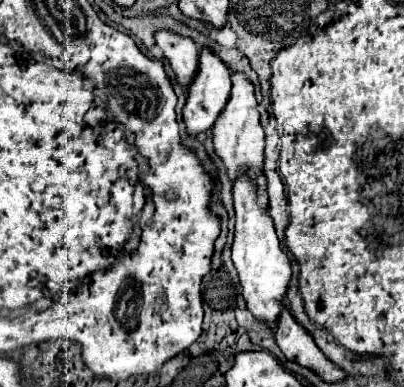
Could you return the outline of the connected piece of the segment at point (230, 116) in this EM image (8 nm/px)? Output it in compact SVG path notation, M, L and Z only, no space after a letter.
M232 72L232 96L212 130L214 150L224 162L230 182L246 174L256 184L256 178L264 170L264 130L260 126L260 114L256 106L258 102L254 98L254 86L246 80L244 74Z

